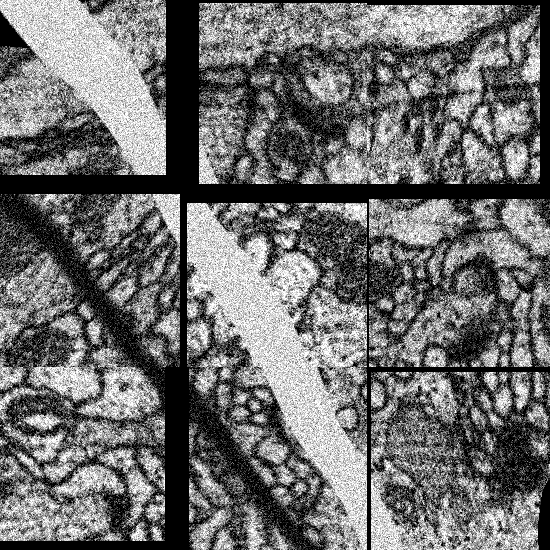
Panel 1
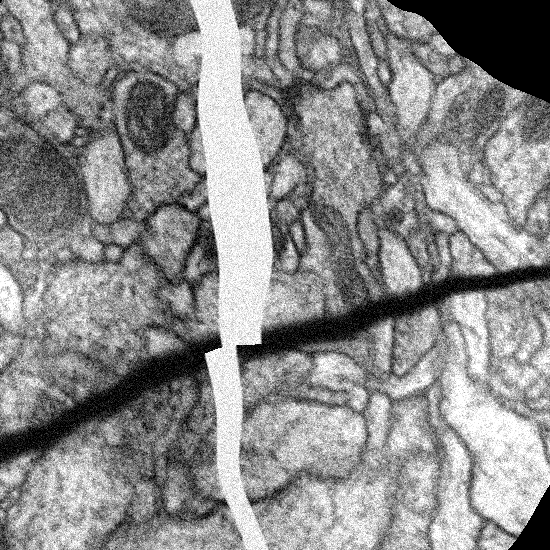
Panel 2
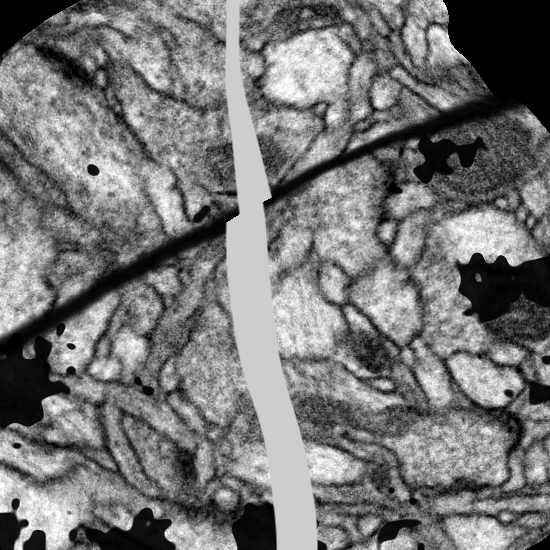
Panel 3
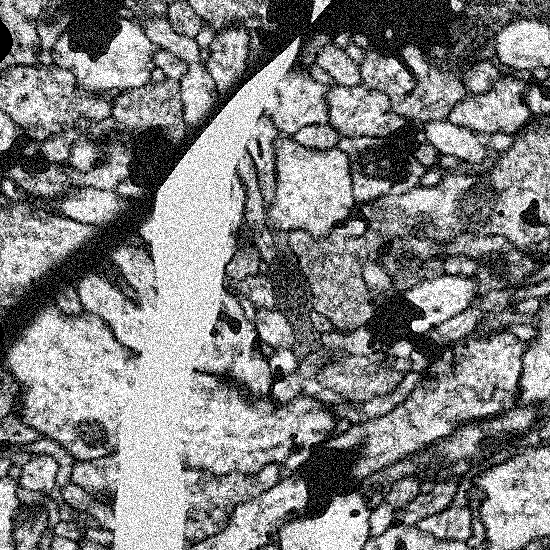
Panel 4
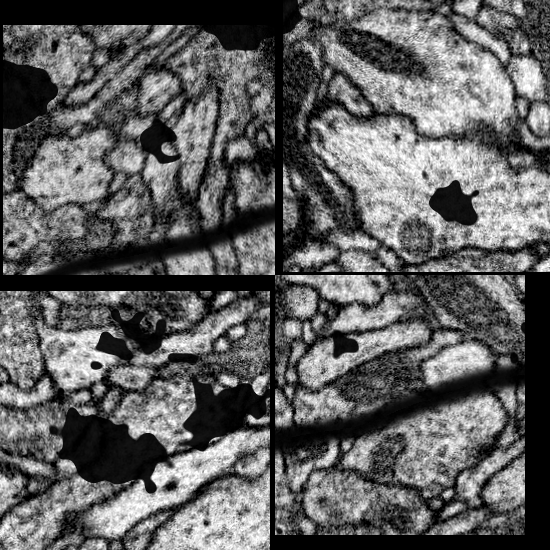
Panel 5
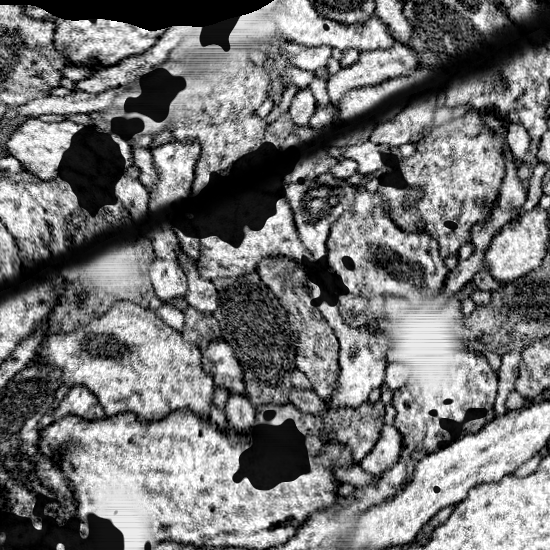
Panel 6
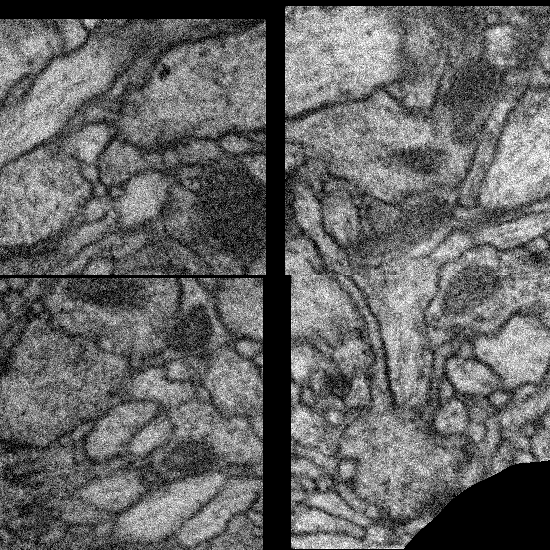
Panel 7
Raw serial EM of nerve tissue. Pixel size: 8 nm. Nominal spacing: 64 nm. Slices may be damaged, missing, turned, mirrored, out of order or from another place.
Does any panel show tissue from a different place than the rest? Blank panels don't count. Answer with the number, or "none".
1

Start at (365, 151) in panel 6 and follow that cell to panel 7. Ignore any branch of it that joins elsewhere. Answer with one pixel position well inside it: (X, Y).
(151, 383)

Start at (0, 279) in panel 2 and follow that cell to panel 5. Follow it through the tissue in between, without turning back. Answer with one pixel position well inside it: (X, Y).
(196, 125)

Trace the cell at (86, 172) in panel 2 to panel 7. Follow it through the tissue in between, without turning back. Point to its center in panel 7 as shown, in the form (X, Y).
(155, 516)

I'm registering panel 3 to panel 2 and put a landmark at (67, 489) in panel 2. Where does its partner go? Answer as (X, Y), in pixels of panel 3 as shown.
(111, 165)

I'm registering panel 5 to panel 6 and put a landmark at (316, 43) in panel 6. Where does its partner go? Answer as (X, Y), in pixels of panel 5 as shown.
(297, 284)

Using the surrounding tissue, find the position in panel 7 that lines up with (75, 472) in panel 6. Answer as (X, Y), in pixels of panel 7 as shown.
(398, 20)

